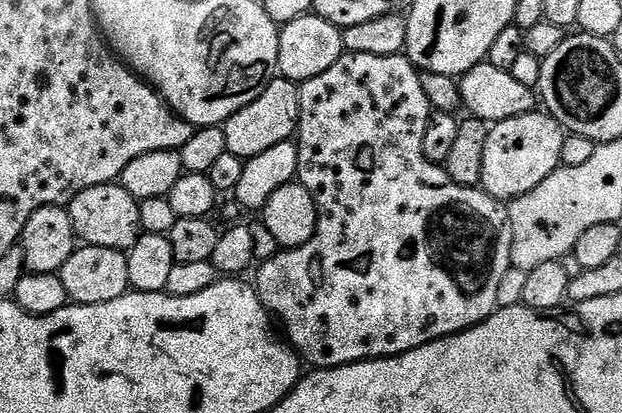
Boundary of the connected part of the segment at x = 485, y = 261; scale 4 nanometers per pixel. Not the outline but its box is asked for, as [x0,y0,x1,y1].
[255,53,513,368]

